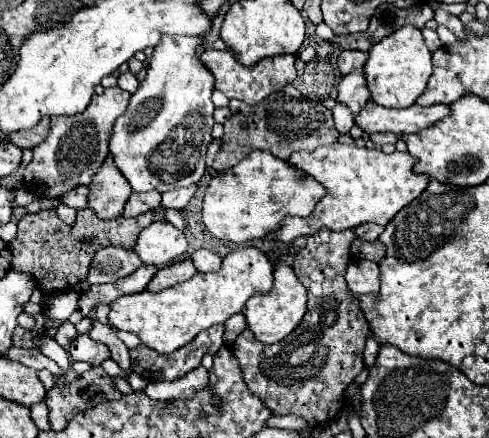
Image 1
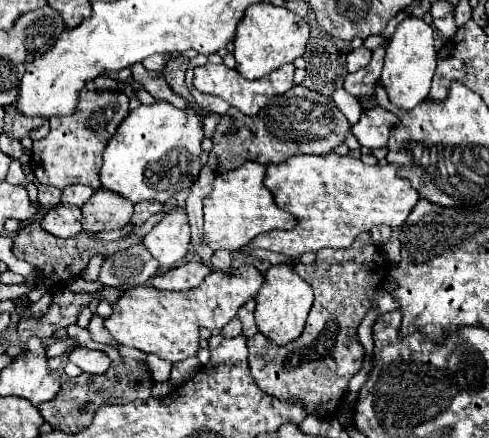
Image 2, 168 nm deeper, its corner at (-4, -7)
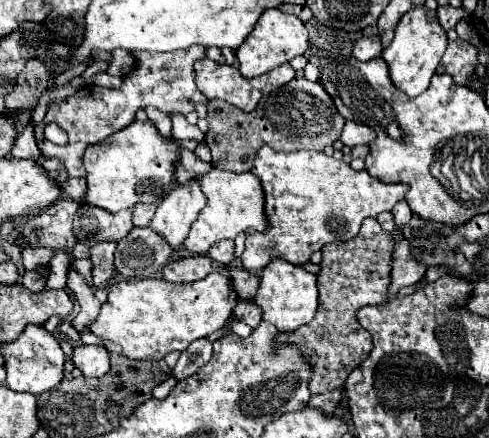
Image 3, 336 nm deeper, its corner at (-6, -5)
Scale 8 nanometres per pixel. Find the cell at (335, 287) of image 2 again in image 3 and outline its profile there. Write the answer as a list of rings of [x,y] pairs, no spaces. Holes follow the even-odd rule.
[[[368,219],[364,221],[364,225],[360,227],[360,233],[346,243],[332,243],[326,245],[322,249],[322,263],[320,263],[320,271],[316,273],[318,277],[318,291],[320,291],[320,307],[316,317],[290,333],[278,333],[276,335],[276,345],[294,345],[300,355],[306,359],[306,363],[310,365],[310,381],[308,381],[308,389],[312,395],[318,393],[326,393],[326,391],[334,391],[334,389],[344,389],[348,375],[364,361],[364,357],[368,357],[368,353],[372,351],[372,337],[366,329],[362,329],[362,325],[356,319],[356,309],[362,309],[366,305],[378,305],[382,301],[386,301],[386,291],[388,291],[388,283],[390,283],[390,267],[392,267],[392,251],[394,251],[394,243],[390,233],[384,233],[378,225],[376,219]]]

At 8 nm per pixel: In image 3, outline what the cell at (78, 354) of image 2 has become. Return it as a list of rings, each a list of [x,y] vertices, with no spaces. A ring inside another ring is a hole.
[[[84,345],[84,347],[76,347],[72,353],[72,361],[74,365],[82,371],[82,375],[86,377],[100,377],[104,373],[108,373],[110,369],[110,361],[108,361],[110,353],[106,349],[102,349],[100,345]]]

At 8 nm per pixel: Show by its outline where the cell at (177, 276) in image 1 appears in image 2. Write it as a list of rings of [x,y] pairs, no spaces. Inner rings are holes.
[[[190,261],[186,265],[174,267],[162,275],[156,275],[152,279],[152,285],[156,289],[168,289],[168,291],[180,291],[180,289],[192,289],[198,287],[204,277],[210,273],[210,267],[200,261]]]

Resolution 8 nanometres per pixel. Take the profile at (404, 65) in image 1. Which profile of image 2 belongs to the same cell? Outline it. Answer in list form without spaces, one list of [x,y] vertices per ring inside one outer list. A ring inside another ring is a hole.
[[[406,17],[398,27],[394,37],[388,43],[386,57],[384,57],[384,69],[382,69],[382,83],[388,91],[390,101],[396,107],[402,109],[414,109],[418,103],[422,103],[430,93],[430,83],[436,69],[436,41],[434,31],[424,19],[418,17]]]

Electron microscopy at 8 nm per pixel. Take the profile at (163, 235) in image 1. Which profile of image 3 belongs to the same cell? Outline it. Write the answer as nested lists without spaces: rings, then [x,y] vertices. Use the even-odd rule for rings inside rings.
[[[198,181],[178,185],[172,193],[168,193],[168,197],[160,201],[156,215],[150,221],[150,229],[162,235],[172,249],[180,249],[188,237],[192,223],[204,207],[204,201],[206,197],[200,191]]]

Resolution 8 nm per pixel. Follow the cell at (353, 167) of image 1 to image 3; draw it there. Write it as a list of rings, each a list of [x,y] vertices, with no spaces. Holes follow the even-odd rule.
[[[262,147],[256,155],[252,173],[262,181],[266,193],[266,217],[270,221],[268,231],[246,233],[246,249],[240,259],[244,269],[252,273],[264,269],[272,257],[302,265],[324,245],[350,241],[356,237],[366,217],[378,217],[384,211],[392,211],[392,207],[404,199],[404,193],[408,193],[408,185],[384,183],[366,173],[366,169],[356,171],[324,151],[276,153]]]

